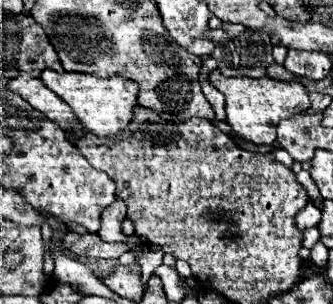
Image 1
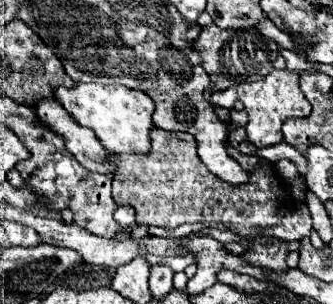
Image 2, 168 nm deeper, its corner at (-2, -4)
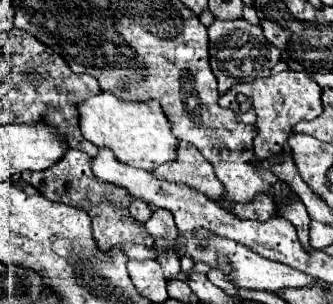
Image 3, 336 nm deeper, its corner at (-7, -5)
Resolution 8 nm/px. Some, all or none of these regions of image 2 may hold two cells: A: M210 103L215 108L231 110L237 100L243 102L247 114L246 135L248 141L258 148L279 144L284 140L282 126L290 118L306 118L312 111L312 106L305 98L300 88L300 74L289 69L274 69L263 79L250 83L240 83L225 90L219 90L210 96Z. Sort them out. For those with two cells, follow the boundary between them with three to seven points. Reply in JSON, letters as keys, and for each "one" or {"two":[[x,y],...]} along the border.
{"A":"one"}

